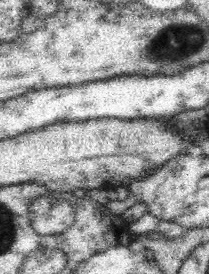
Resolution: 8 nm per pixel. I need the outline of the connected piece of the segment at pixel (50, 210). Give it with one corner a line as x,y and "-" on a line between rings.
39,197
29,206
32,227
41,235
58,235
71,228
74,208
62,198

